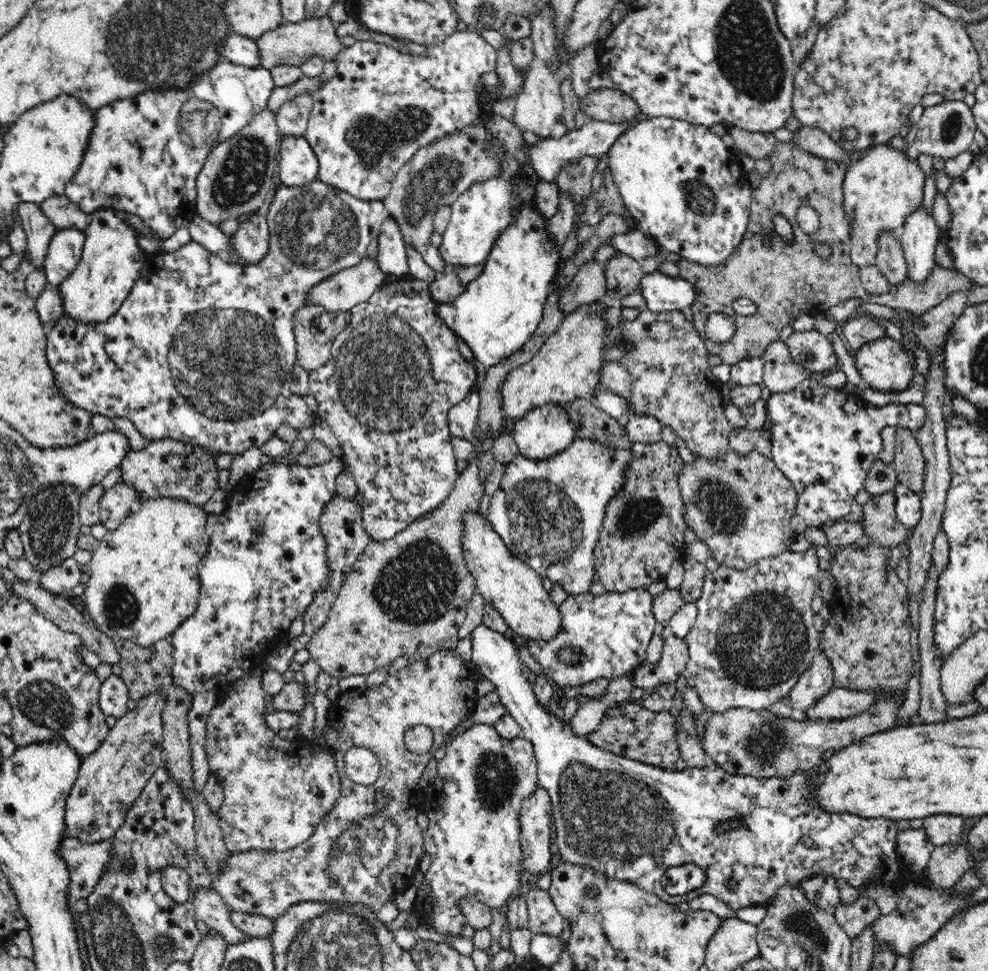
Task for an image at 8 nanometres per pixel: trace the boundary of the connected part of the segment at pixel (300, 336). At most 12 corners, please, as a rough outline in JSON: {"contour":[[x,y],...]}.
{"contour":[[306,306],[293,318],[297,364],[308,372],[331,357],[333,313]]}

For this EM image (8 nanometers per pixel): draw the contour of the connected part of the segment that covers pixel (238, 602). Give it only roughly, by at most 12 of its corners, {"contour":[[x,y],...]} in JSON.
{"contour":[[340,459],[274,462],[209,529],[174,631],[194,791],[217,686],[329,587]]}

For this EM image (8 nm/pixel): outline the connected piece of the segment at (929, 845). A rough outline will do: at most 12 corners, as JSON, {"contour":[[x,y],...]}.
{"contour":[[925,828],[899,832],[903,863],[915,874],[926,868],[935,847]]}

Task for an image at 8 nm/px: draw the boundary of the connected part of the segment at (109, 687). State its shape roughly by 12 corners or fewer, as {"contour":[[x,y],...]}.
{"contour":[[116,675],[102,683],[99,707],[117,719],[128,714],[129,690]]}

